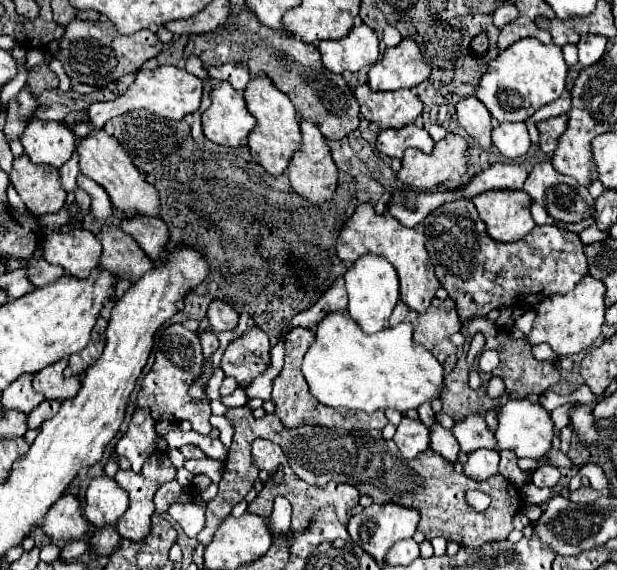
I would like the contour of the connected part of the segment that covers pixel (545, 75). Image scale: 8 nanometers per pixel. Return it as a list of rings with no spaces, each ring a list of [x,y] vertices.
[[[526,38],[518,40],[518,44],[512,44],[490,62],[488,72],[482,76],[474,96],[496,120],[526,120],[538,108],[558,100],[564,94],[566,74],[568,66],[564,62],[560,46],[546,46],[540,40]]]

